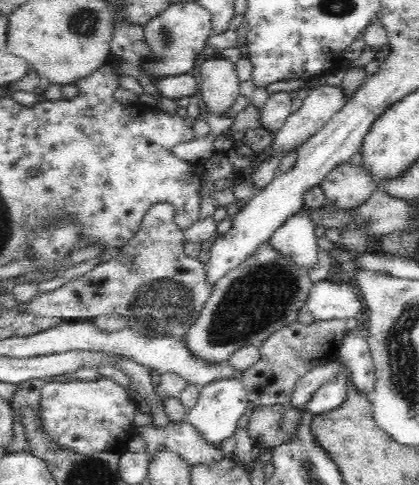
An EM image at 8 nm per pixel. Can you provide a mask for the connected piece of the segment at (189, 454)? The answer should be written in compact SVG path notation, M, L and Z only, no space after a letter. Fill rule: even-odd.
M185 420L170 421L164 428L155 428L152 423L145 428L135 427L136 435L146 441L149 459L162 449L180 454L190 466L211 464L223 458L221 450L209 446Z

